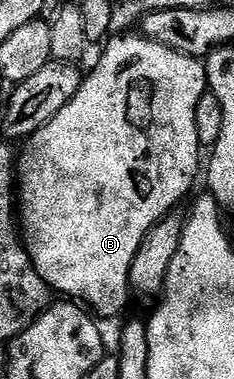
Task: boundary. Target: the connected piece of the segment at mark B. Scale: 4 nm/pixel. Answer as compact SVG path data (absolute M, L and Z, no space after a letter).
M142 35L112 36L106 42L105 48L107 50L100 55L95 70L84 76L77 95L73 95L73 99L69 99L69 103L65 103L65 107L61 107L61 111L57 111L57 115L53 115L49 123L45 123L26 138L24 145L27 146L24 147L23 153L21 149L17 157L17 213L21 218L21 240L31 256L33 267L37 267L41 279L45 279L47 286L54 292L56 289L64 298L82 303L100 318L115 317L121 309L126 307L127 293L129 294L129 271L133 263L133 255L137 255L137 247L141 247L141 239L145 239L145 235L149 235L151 228L178 206L175 204L194 187L195 176L198 173L200 176L201 146L195 116L201 95L208 92L207 66L200 58L178 53Z

